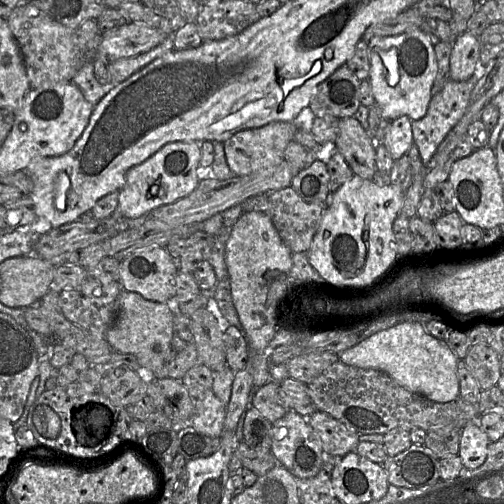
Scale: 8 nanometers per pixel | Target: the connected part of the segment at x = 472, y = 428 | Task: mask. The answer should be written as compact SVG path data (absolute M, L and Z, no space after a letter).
M468 422L460 433L459 457L466 469L475 469L484 463L490 439L478 422Z

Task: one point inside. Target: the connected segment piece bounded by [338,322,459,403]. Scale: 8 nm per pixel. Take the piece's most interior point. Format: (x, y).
(425, 365)

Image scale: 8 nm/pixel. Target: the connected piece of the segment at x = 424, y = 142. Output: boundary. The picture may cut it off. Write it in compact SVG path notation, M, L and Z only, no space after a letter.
M479 60L473 75L469 79L465 81L449 79L441 90L432 95L425 116L412 121L413 142L417 145L421 159L426 166L437 151L438 146L466 112L471 92L478 80L483 76L484 67Z

